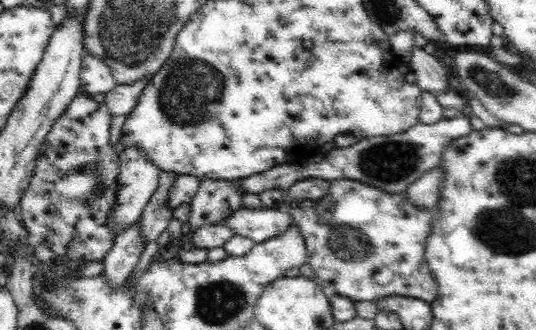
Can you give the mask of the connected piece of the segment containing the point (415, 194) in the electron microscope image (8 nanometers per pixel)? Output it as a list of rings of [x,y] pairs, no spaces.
[[[437,166],[424,173],[415,183],[412,183],[403,193],[403,196],[416,209],[422,211],[435,209],[440,187],[442,187],[440,183],[442,183],[441,169]]]

